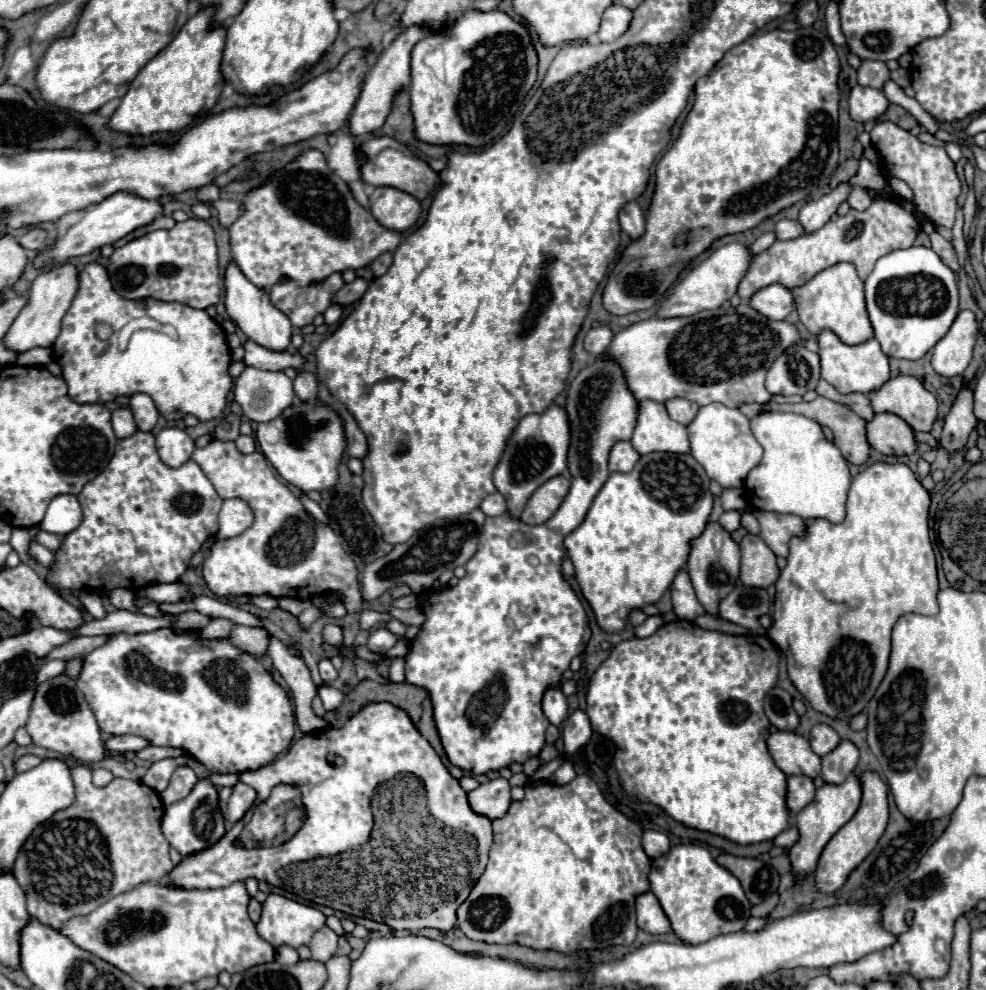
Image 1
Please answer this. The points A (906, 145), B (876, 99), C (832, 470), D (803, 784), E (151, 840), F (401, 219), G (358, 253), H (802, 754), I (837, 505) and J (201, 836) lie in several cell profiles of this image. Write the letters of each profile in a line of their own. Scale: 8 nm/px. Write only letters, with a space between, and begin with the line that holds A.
A
B
C I
D
E
F
G
H
J

